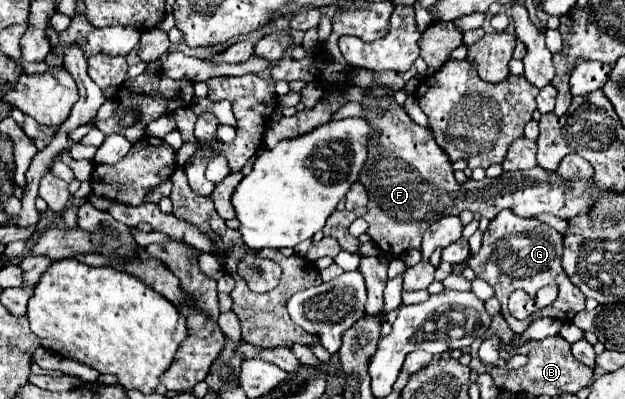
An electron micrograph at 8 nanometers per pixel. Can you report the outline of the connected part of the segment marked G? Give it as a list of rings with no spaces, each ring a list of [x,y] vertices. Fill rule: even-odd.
[[[501,211],[501,215],[497,215],[489,223],[489,229],[483,235],[483,245],[479,253],[469,257],[469,267],[475,271],[479,279],[487,281],[493,287],[495,297],[499,299],[501,305],[501,313],[516,334],[523,333],[535,317],[555,317],[559,321],[571,323],[575,313],[585,309],[585,295],[581,295],[581,291],[573,287],[573,283],[569,281],[569,277],[565,275],[561,267],[561,251],[563,251],[563,235],[559,231],[555,231],[553,227],[545,225],[539,219],[525,219],[525,217],[513,215],[511,211]],[[511,255],[515,255],[517,259],[511,259]],[[545,285],[559,287],[559,297],[555,299],[553,305],[541,309],[539,313],[525,320],[514,319],[510,315],[507,310],[507,301],[513,291],[523,289],[533,295],[537,289]]]

